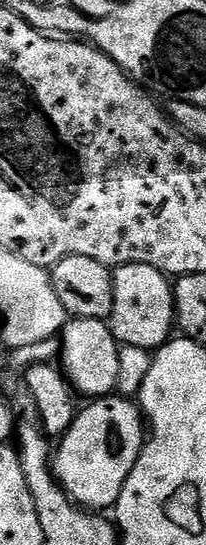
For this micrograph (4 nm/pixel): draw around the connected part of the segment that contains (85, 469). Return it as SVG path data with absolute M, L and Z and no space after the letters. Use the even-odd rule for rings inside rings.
M103 396L89 404L75 413L73 424L61 435L52 466L79 507L106 512L118 505L120 492L146 445L148 426L139 403L129 397Z

